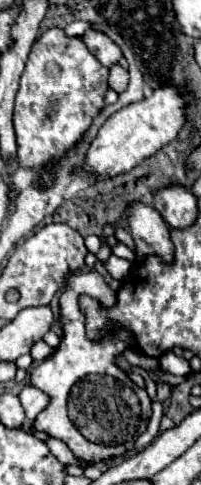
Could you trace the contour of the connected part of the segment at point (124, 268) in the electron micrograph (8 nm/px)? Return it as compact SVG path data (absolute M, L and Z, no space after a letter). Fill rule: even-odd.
M111 253L111 257L107 259L107 261L104 263L104 266L114 279L122 281L132 269L133 262L119 258Z

